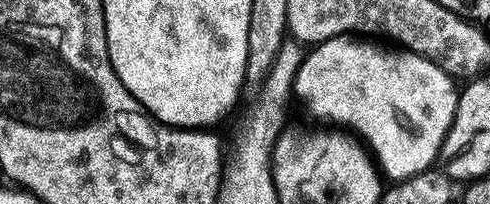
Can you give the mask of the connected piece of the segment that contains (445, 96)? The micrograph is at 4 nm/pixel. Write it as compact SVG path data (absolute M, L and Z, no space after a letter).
M347 36L328 40L307 53L295 78L293 97L306 105L312 117L331 122L334 125L331 127L345 128L357 135L368 147L381 173L391 183L397 184L433 171L441 159L442 145L452 122L456 120L460 90L454 86L457 86L455 79L419 54L391 48L374 40Z

